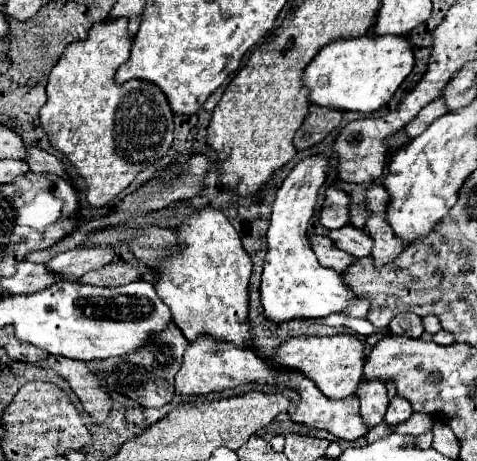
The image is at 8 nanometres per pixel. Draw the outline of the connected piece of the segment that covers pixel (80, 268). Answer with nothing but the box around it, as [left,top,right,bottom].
[46,246,116,278]

